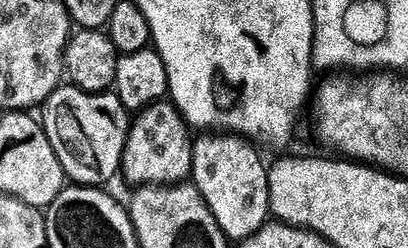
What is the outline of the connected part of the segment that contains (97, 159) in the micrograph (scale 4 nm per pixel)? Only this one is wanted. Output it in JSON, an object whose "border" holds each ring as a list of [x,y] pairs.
{"border":[[[61,88],[49,96],[42,113],[43,132],[49,137],[69,183],[81,188],[104,188],[115,174],[117,177],[121,173],[133,119],[115,93],[88,94]]]}

